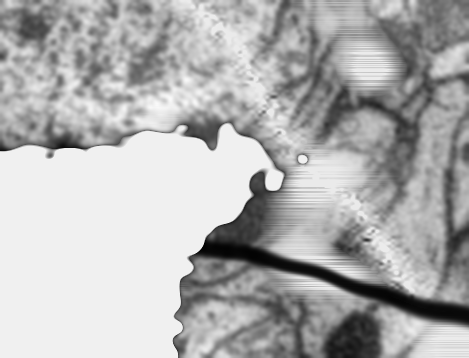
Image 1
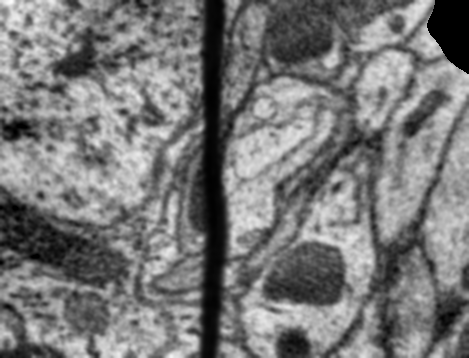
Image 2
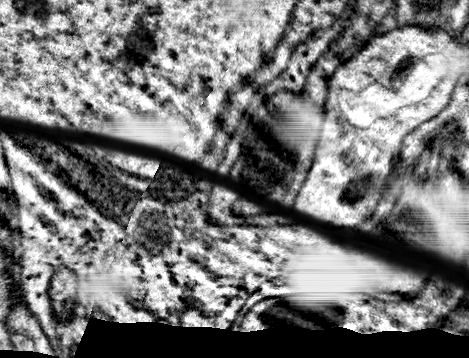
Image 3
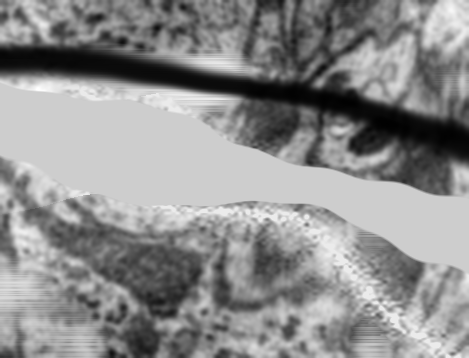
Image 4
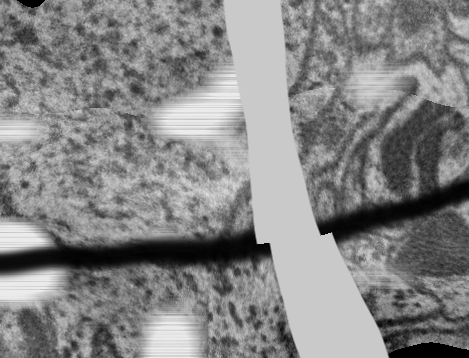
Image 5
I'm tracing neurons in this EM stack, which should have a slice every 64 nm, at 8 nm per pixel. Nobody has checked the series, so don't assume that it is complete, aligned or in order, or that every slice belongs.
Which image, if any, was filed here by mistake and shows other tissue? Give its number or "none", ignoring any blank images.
none

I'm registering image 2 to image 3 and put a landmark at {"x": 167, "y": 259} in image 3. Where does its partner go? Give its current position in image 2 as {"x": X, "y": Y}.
{"x": 103, "y": 335}

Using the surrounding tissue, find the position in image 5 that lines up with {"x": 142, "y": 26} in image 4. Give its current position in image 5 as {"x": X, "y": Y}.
{"x": 136, "y": 53}

